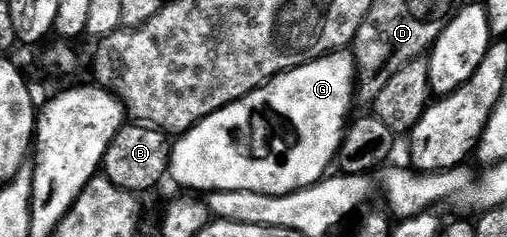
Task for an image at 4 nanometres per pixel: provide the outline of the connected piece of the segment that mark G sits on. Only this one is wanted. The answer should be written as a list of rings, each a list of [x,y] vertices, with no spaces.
[[[347,51],[328,53],[326,57],[311,61],[308,65],[277,75],[257,91],[209,115],[182,134],[173,145],[170,180],[184,185],[187,188],[184,190],[198,191],[203,195],[225,191],[289,195],[293,191],[316,185],[328,176],[330,169],[327,168],[339,156],[339,145],[352,116],[351,105],[353,106],[356,84],[355,59]]]

